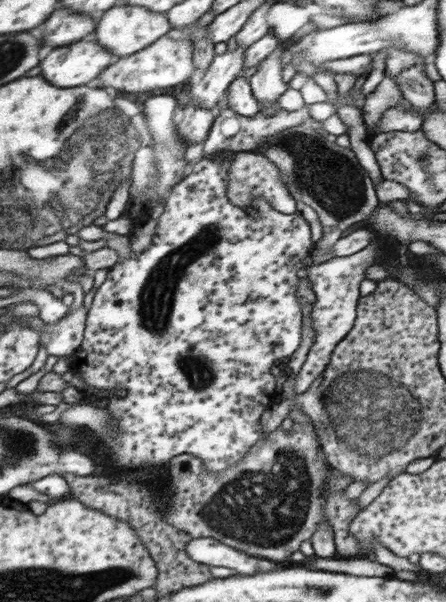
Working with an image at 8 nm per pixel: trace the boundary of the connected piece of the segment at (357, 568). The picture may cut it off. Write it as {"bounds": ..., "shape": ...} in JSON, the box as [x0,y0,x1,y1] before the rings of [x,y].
{"bounds":[310,557,394,578],"shape":[[[311,557],[310,563],[314,563],[314,569],[323,570],[324,572],[335,572],[351,574],[354,576],[367,576],[367,577],[384,577],[384,578],[394,578],[394,570],[388,566],[378,564],[374,559],[370,558],[318,558]]]}

